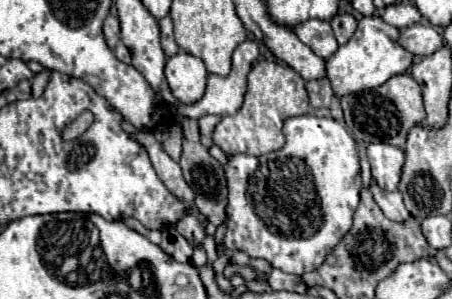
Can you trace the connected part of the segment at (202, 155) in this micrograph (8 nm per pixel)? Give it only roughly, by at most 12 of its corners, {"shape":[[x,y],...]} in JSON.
{"shape":[[183,126],[179,164],[195,206],[215,226],[227,224],[227,178],[201,144],[199,126]]}

